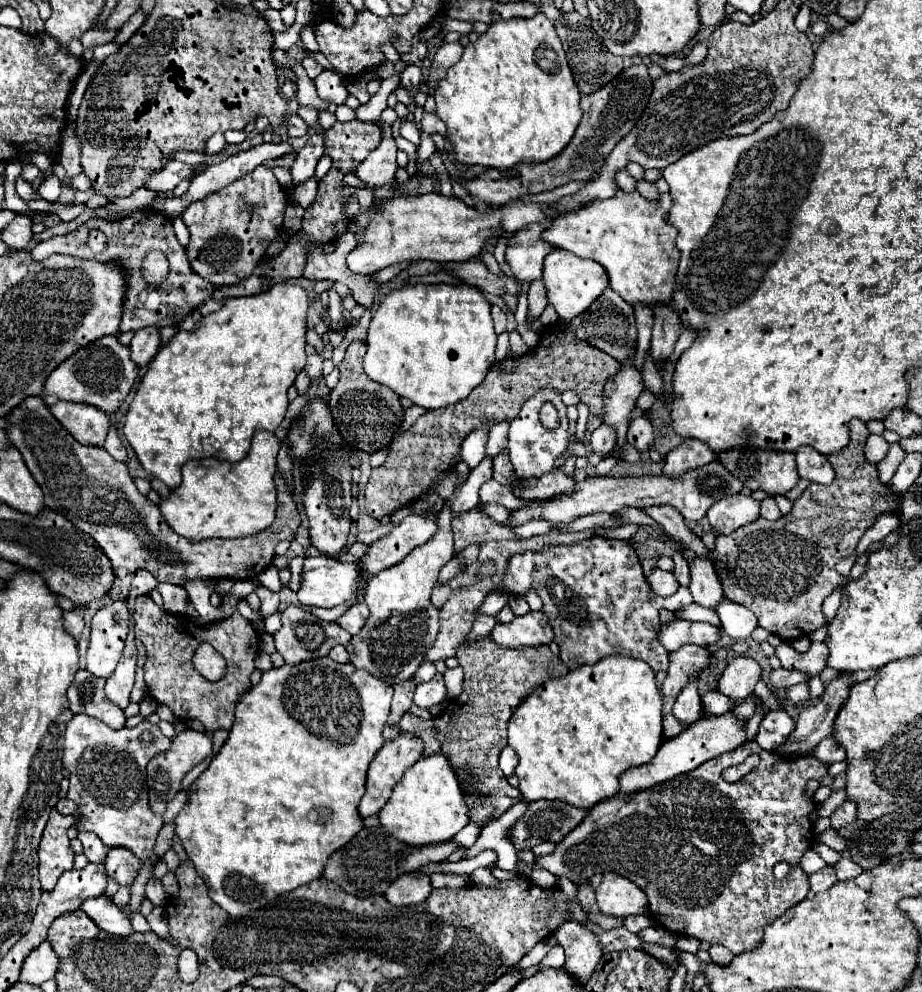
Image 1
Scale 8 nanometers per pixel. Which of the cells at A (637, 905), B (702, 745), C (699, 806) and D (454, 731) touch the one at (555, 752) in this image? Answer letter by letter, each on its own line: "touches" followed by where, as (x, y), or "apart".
A: apart
B: touches (638, 766)
C: touches (602, 800)
D: touches (527, 698)

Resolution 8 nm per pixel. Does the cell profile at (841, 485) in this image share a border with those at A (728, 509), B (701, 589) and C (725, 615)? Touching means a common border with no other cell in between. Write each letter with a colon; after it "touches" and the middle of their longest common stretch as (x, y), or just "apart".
A: touches (738, 528)
B: touches (720, 584)
C: touches (744, 606)

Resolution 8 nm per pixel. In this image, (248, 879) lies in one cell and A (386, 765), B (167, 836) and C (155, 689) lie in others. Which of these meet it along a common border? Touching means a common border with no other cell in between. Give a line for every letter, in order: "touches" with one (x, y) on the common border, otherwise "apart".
A: touches (365, 781)
B: touches (174, 829)
C: touches (235, 707)

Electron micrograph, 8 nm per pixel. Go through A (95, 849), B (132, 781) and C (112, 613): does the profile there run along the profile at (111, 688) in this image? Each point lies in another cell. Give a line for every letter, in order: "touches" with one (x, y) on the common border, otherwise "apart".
A: apart
B: apart
C: touches (122, 652)

